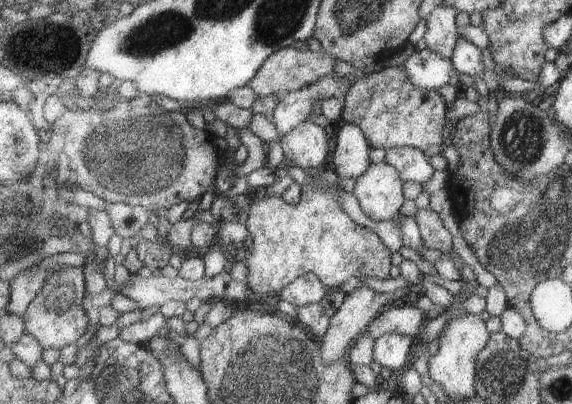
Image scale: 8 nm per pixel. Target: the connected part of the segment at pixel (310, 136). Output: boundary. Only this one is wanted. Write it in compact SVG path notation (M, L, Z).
M311 120L292 128L282 139L284 158L293 166L303 169L303 172L306 168L323 168L330 154L330 140L326 131Z

